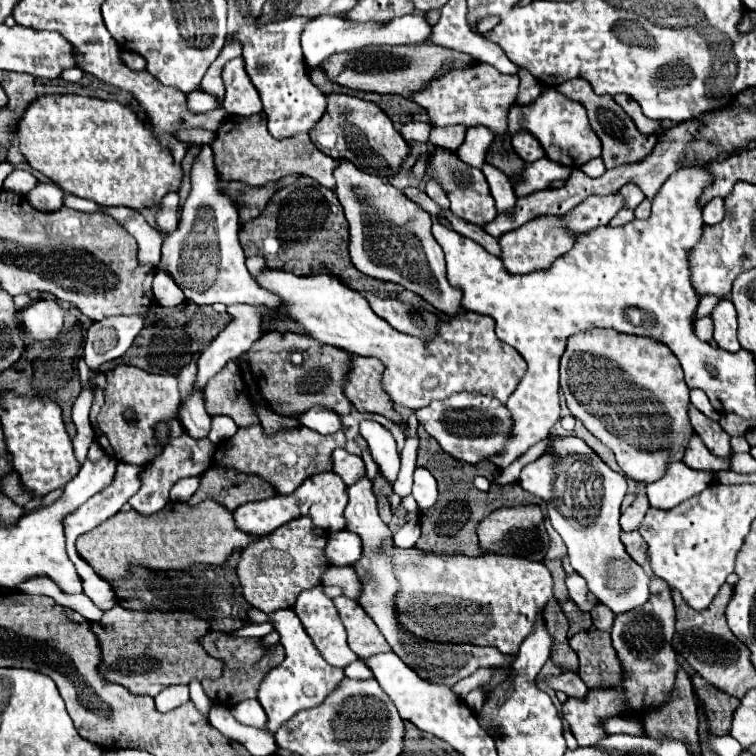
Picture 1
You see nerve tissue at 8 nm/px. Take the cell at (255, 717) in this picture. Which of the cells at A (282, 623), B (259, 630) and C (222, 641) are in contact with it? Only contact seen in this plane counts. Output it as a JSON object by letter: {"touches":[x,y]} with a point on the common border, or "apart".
{"A":{"touches":[264,711]},"B":"apart","C":{"touches":[241,701]}}

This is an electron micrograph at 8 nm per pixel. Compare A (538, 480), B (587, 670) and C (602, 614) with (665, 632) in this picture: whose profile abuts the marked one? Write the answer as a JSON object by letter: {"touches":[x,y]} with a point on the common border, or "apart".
{"A":{"touches":[642,604]},"B":{"touches":[619,662]},"C":{"touches":[613,623]}}

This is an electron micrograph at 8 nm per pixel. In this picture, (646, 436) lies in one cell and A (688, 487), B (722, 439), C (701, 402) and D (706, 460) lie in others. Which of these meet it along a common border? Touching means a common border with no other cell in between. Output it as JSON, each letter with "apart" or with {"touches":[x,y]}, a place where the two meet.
{"A":{"touches":[664,472]},"B":{"touches":[689,418]},"C":{"touches":[689,397]},"D":{"touches":[687,445]}}

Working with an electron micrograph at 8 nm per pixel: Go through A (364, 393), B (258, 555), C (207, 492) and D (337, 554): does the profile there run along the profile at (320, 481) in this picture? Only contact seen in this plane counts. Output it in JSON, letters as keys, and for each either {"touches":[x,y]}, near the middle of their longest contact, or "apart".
{"A":"apart","B":{"touches":[294,519]},"C":{"touches":[255,501]},"D":{"touches":[337,531]}}

